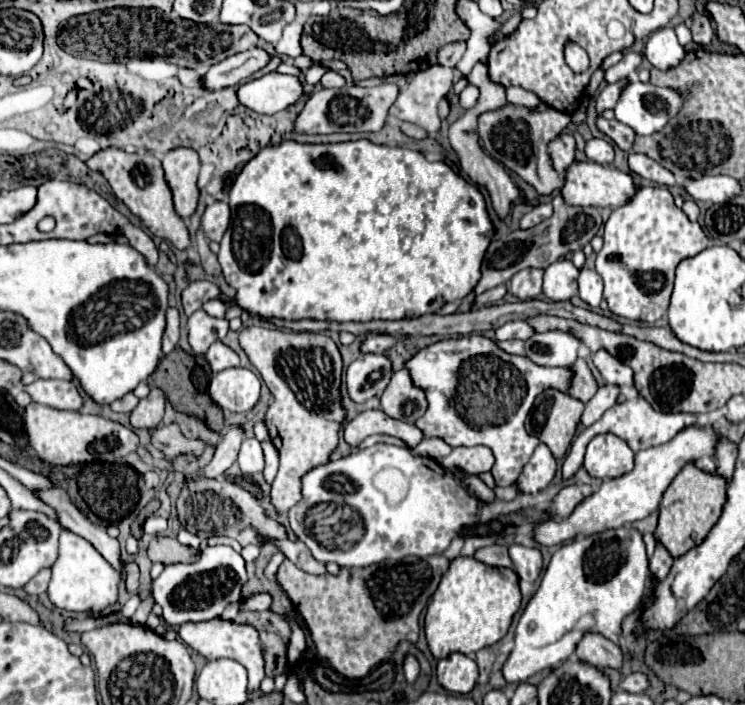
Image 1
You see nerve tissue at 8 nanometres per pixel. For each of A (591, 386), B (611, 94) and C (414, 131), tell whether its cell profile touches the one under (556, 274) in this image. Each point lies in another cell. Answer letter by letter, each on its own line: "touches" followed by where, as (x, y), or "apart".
A: apart
B: apart
C: apart

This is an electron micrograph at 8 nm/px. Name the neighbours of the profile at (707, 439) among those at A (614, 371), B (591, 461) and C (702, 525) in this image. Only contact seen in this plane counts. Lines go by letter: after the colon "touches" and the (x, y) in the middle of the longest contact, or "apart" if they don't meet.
A: apart
B: touches (624, 473)
C: touches (678, 473)

